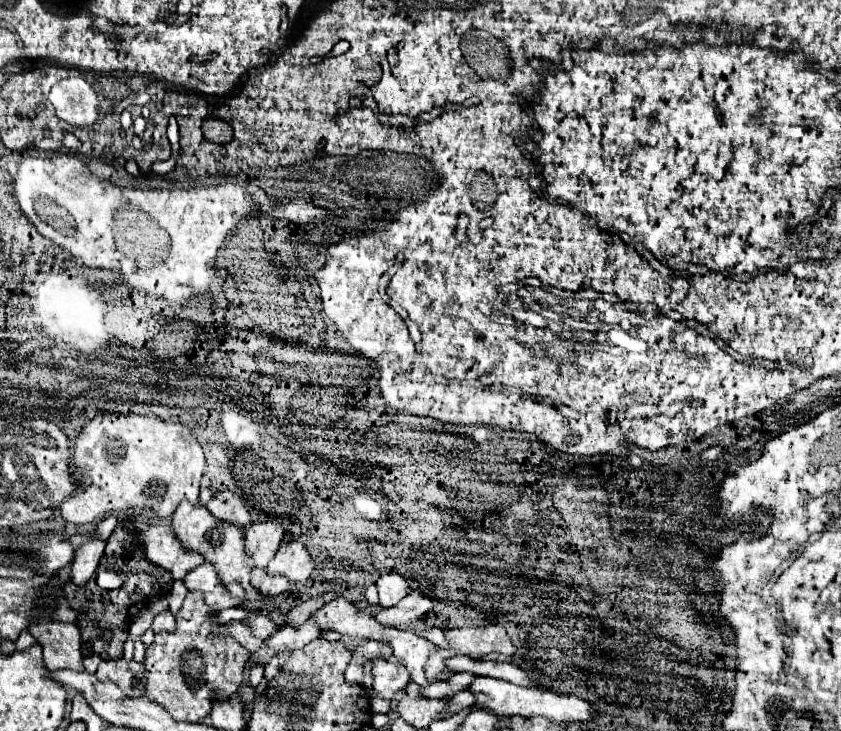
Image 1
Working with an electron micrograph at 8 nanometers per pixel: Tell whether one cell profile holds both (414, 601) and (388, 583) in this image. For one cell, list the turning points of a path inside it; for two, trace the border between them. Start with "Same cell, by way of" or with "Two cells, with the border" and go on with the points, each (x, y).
Two cells, with the border (379, 608), (390, 608), (396, 606), (403, 598), (405, 598), (405, 596), (407, 596), (407, 594), (409, 594), (411, 590)

